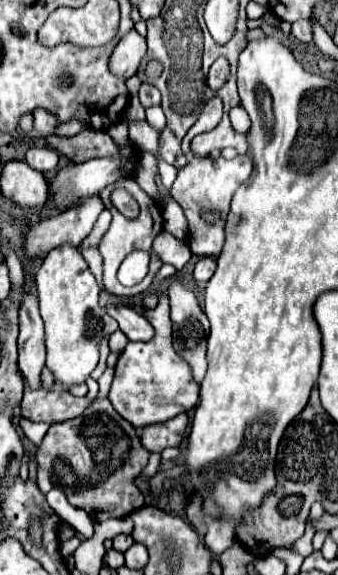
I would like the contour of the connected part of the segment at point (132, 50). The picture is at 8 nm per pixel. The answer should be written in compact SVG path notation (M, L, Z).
M136 30L128 32L124 38L120 38L110 56L110 72L122 78L134 76L144 54L146 54L146 40Z

